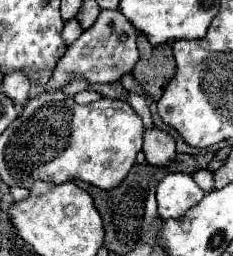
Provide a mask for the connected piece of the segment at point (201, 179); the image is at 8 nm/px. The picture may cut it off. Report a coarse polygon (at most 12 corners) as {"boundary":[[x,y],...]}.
{"boundary":[[201,169],[193,175],[203,191],[213,189],[211,171]]}

